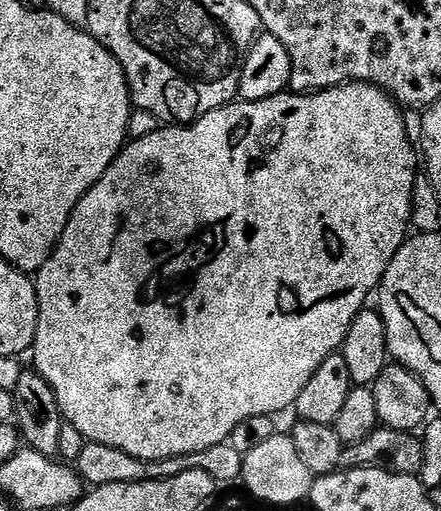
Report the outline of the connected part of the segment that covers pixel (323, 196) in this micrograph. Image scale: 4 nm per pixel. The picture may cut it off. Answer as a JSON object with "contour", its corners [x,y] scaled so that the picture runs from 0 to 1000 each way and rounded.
{"contour":[[[794,160],[757,172],[737,172],[728,180],[676,184],[649,176],[615,192],[508,204],[503,211],[460,223],[435,243],[358,247],[351,262],[333,262],[333,270],[293,274],[252,317],[252,325],[243,325],[234,348],[224,348],[224,356],[215,356],[215,364],[206,364],[206,372],[197,372],[190,387],[175,397],[143,458],[120,483],[120,495],[79,534],[88,622],[70,683],[73,718],[116,755],[150,830],[170,834],[170,841],[179,841],[179,849],[188,849],[204,869],[261,873],[261,881],[279,881],[279,888],[297,888],[317,900],[376,900],[399,892],[442,888],[451,881],[469,881],[490,869],[512,867],[524,841],[533,841],[533,834],[542,834],[542,826],[553,826],[560,818],[626,816],[628,806],[642,804],[644,798],[662,800],[671,793],[687,755],[705,748],[705,732],[714,732],[714,724],[723,724],[723,716],[732,716],[732,708],[741,708],[741,701],[757,695],[782,671],[787,646],[796,646],[796,630],[805,630],[812,614],[834,597],[828,593],[834,591],[837,577],[844,571],[848,577],[862,566],[864,546],[873,542],[878,521],[887,521],[887,505],[896,505],[896,497],[918,479],[930,460],[937,366],[950,342],[950,297],[939,276],[934,282],[925,262],[918,260],[918,235],[909,225],[914,219],[900,198],[864,172],[853,172],[846,164]]]}

